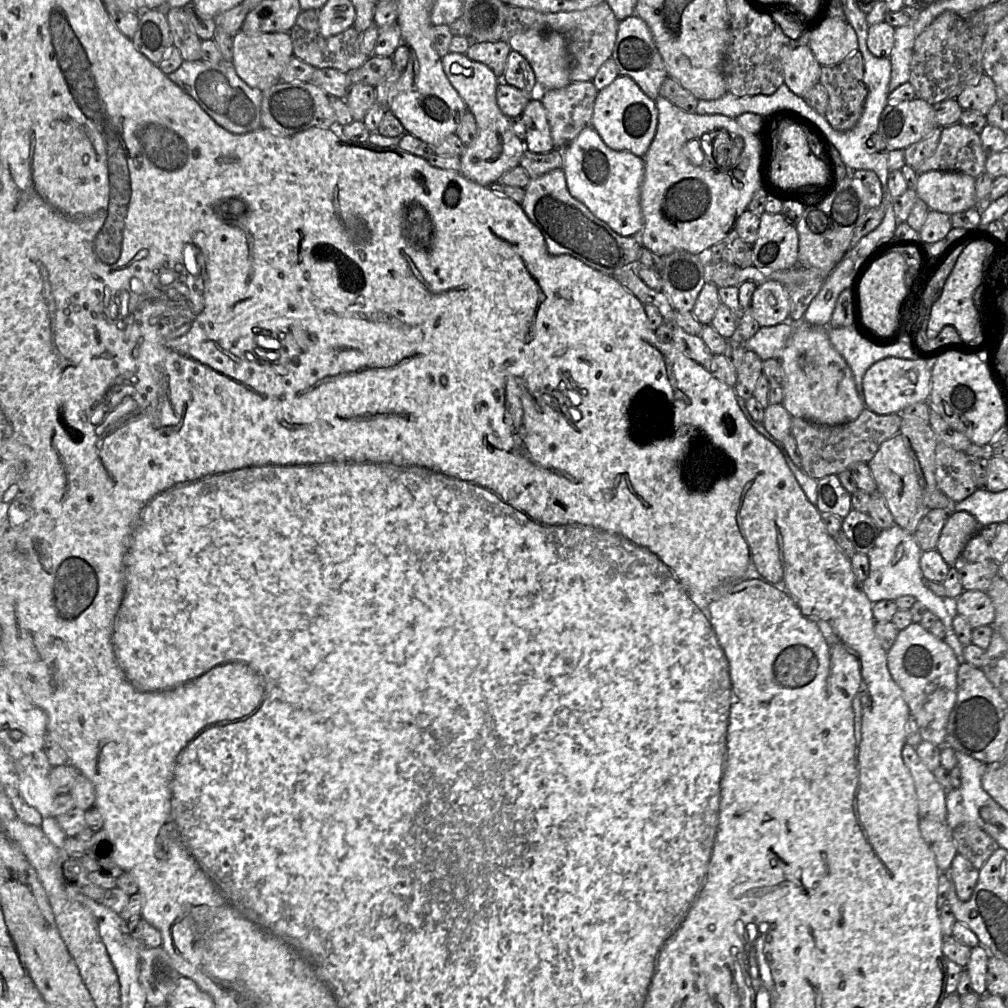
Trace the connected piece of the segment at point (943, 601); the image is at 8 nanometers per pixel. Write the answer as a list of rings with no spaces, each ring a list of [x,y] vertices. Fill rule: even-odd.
[[[899,525],[881,530],[874,547],[868,553],[870,572],[868,578],[861,584],[861,589],[872,602],[881,600],[896,600],[897,598],[910,595],[922,603],[927,610],[934,613],[945,626],[945,641],[953,649],[959,665],[965,662],[963,656],[964,646],[958,640],[952,627],[952,620],[949,616],[949,605],[954,602],[949,598],[940,598],[928,589],[923,578],[920,557],[922,550],[916,541],[915,535],[907,532]]]

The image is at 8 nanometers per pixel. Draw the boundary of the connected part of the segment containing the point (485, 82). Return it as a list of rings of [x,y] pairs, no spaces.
[[[449,52],[442,58],[443,70],[476,121],[476,137],[460,155],[460,173],[482,186],[490,186],[509,170],[518,166],[526,151],[513,131],[511,119],[499,109],[496,89],[499,79],[486,65],[469,59],[465,54]]]

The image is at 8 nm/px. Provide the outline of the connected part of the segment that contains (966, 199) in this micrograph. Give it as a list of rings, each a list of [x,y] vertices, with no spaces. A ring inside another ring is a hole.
[[[962,172],[919,174],[915,191],[930,210],[949,215],[977,206],[975,178]]]

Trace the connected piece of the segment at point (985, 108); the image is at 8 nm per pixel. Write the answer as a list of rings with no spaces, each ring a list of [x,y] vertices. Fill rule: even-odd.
[[[983,73],[974,83],[970,83],[955,98],[963,110],[972,110],[986,115],[998,101],[994,81]]]

